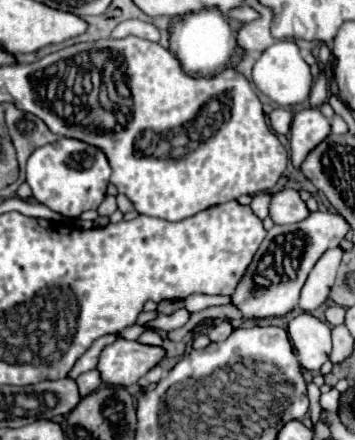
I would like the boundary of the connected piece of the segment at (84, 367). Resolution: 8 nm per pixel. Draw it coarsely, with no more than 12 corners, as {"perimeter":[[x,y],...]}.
{"perimeter":[[117,334],[95,340],[77,360],[69,376],[79,376],[97,366],[101,350],[113,344]]}

